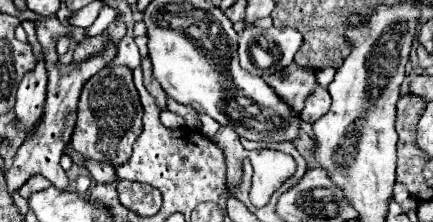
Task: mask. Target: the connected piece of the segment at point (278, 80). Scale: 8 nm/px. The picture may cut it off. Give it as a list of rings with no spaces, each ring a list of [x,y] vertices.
[[[292,62],[288,68],[284,68],[280,72],[274,72],[274,74],[268,74],[266,76],[266,84],[298,116],[300,110],[302,110],[302,106],[304,106],[306,96],[314,90],[316,76],[314,76],[314,70],[300,68],[296,62]]]

